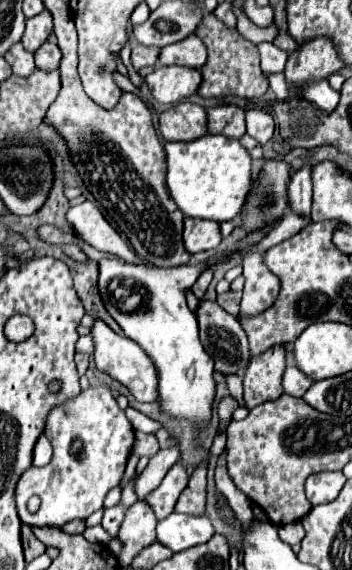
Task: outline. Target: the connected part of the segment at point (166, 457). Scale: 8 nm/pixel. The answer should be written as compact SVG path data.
M170 446L170 448L158 450L158 454L150 458L148 466L144 468L144 472L136 480L136 494L138 494L138 498L142 500L146 494L150 494L154 488L158 488L162 478L166 476L166 472L178 460L180 460L180 448L178 446Z

